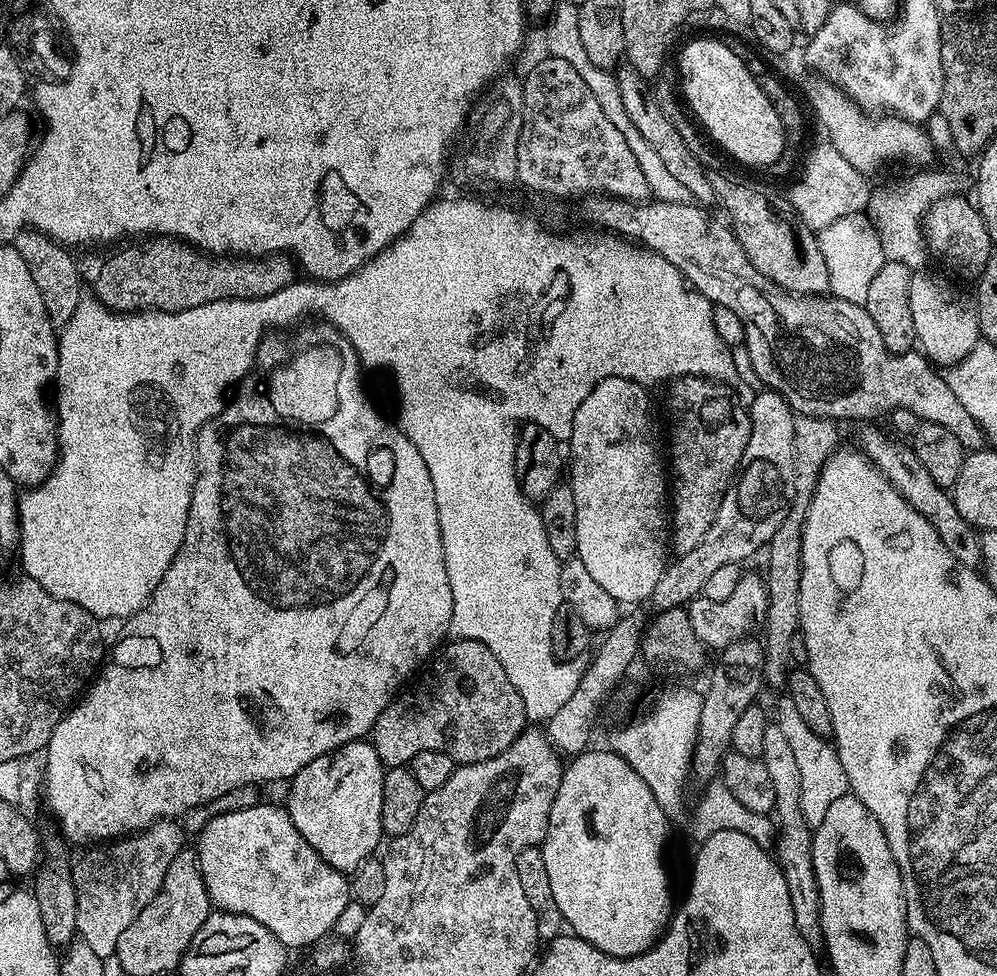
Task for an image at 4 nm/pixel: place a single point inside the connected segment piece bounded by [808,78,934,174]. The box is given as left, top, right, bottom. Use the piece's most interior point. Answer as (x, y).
(867, 141)

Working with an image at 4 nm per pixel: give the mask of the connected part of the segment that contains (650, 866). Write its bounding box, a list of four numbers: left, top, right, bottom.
[542,750,674,958]

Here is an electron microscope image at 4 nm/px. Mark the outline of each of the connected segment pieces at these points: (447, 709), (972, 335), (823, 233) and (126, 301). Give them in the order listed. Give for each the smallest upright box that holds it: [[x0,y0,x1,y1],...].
[[370,639,528,769],[910,274,981,365],[818,212,885,304],[92,236,298,312]]

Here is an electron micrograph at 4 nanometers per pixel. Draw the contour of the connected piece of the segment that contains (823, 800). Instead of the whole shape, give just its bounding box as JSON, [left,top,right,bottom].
[774,695,850,830]

